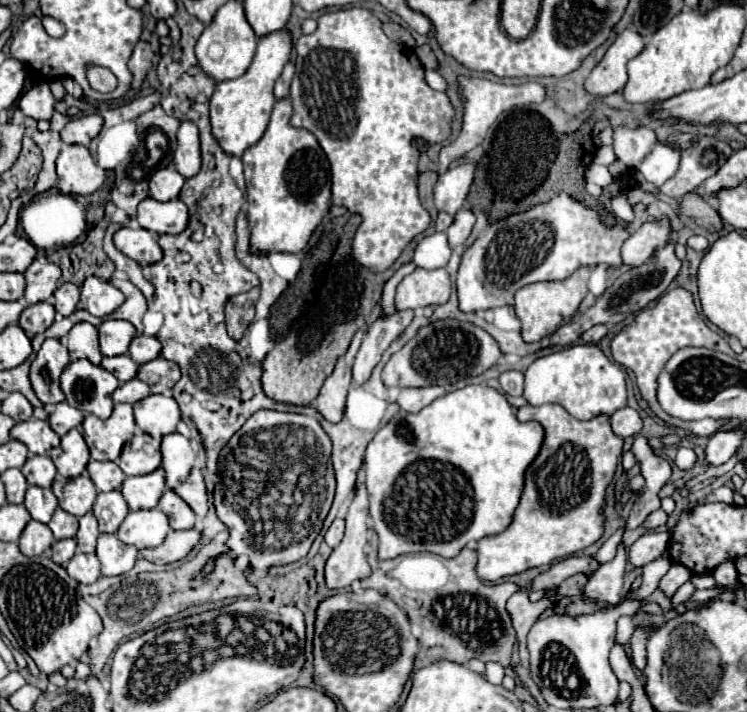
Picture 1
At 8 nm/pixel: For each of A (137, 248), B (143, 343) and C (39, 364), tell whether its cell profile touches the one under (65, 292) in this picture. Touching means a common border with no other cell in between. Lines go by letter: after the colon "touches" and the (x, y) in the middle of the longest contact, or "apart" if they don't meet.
A: apart
B: apart
C: apart

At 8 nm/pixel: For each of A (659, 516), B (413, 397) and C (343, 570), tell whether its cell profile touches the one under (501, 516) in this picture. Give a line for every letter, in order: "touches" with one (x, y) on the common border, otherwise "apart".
A: apart
B: touches (427, 404)
C: touches (369, 504)

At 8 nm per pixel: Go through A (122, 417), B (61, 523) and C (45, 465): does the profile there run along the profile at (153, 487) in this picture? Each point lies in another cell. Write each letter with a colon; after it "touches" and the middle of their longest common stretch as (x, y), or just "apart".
A: apart
B: apart
C: apart

